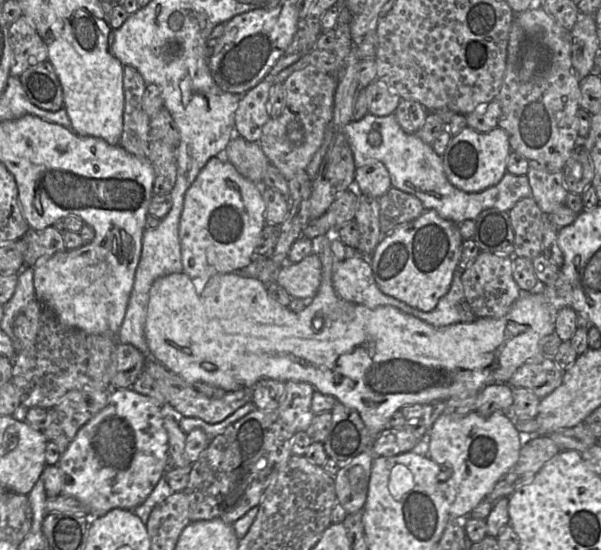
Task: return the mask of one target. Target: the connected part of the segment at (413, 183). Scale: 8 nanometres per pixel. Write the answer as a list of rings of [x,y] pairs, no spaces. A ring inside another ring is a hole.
[[[367,113],[361,120],[348,123],[344,127],[344,133],[353,152],[356,169],[371,161],[382,162],[390,174],[391,186],[415,195],[422,201],[425,210],[435,210],[442,218],[455,224],[459,225],[468,219],[475,220],[483,210],[489,208],[508,212],[519,200],[532,197],[527,175],[514,175],[509,172],[504,174],[498,184],[483,191],[465,192],[458,189],[445,174],[442,156],[416,134],[406,133],[394,113],[387,116]],[[372,131],[381,134],[382,142],[379,147],[371,146],[368,141]]]

